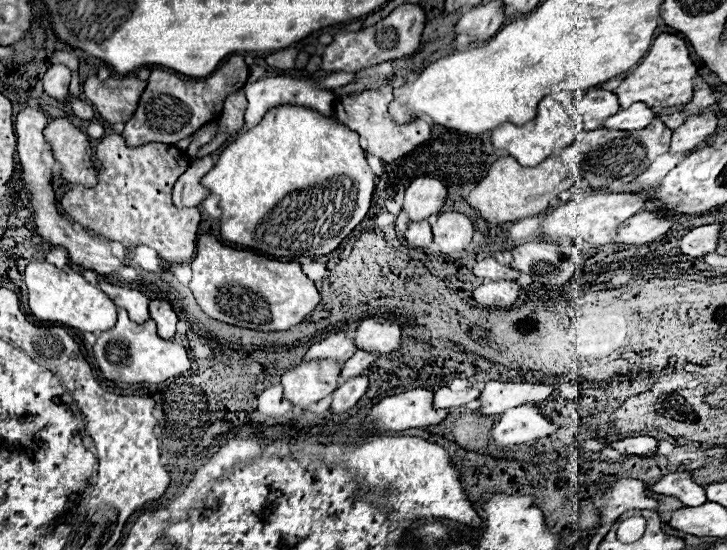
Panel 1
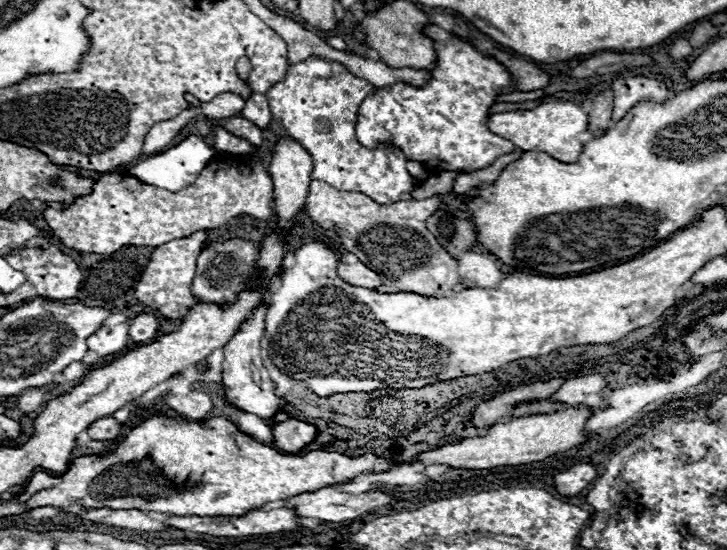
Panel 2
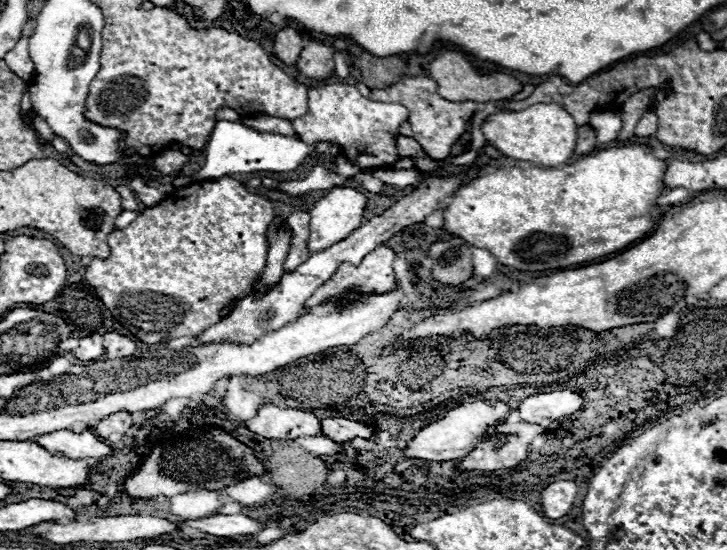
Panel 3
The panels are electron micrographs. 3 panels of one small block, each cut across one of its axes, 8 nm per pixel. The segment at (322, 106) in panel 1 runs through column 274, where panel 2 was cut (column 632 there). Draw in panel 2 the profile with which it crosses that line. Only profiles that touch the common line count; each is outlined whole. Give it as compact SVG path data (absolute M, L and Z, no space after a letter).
M644 76L620 78L612 84L612 92L614 92L612 122L622 120L626 116L626 112L642 100L652 100L652 102L666 102L668 100L666 84L658 82L658 80L644 78Z

